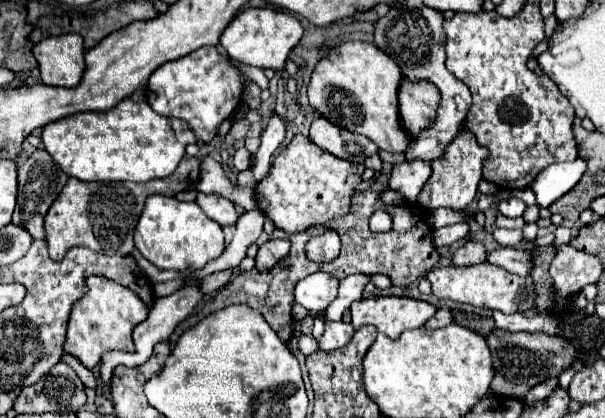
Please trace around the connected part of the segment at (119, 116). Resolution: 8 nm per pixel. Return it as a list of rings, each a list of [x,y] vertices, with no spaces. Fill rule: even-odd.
[[[131,99],[121,101],[115,109],[97,113],[77,113],[65,119],[59,119],[55,123],[49,123],[43,129],[41,141],[49,155],[59,163],[59,167],[69,175],[77,177],[79,181],[135,181],[135,183],[145,183],[151,179],[161,179],[171,175],[179,161],[185,157],[185,147],[189,143],[197,143],[195,135],[183,121],[175,121],[173,118],[163,117],[155,113],[145,101],[135,103]]]

